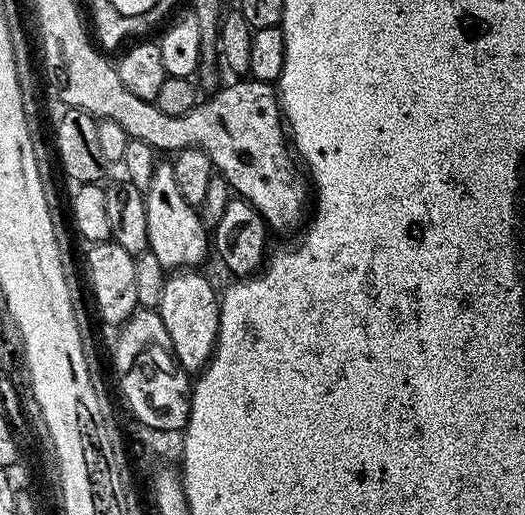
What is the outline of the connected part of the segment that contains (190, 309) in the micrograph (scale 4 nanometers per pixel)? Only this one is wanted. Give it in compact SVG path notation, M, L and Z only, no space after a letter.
M178 269L167 274L164 293L156 308L158 316L164 321L164 329L170 334L169 346L178 358L178 364L188 373L198 373L205 368L214 353L220 329L220 295L201 275L198 269Z

